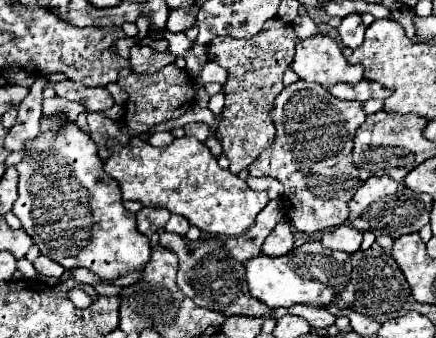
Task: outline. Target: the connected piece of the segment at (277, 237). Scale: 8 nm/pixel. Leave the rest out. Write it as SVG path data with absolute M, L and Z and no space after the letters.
M283 218L275 230L267 236L263 244L263 254L267 256L283 256L289 250L293 250L293 226L289 218Z

